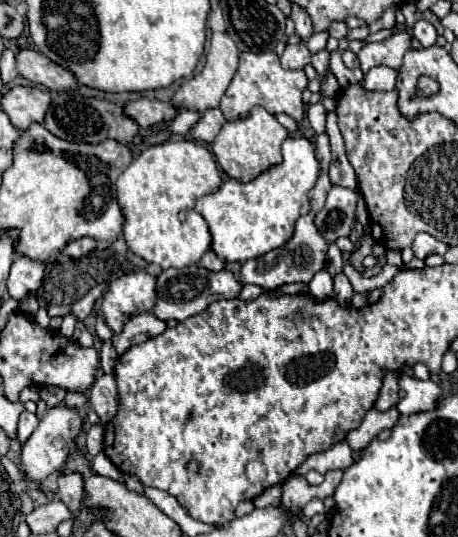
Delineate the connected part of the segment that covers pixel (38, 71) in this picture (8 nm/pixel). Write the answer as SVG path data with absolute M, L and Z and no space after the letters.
M22 50L16 54L16 66L20 76L24 76L30 82L44 84L48 90L64 92L64 90L76 90L78 80L70 70L64 66L54 64L50 58L46 58L40 52L34 50Z

